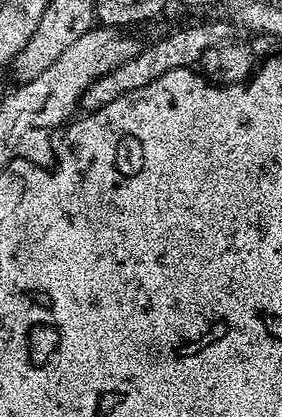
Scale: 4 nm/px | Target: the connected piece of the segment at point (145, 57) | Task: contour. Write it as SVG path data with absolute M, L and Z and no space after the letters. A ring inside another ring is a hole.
M206 20L203 24L190 24L187 28L178 28L171 36L164 36L152 44L139 47L138 52L128 62L124 62L108 74L96 78L92 86L82 91L82 103L80 105L83 113L95 112L108 102L116 102L124 94L132 94L132 90L140 90L140 86L148 86L148 82L156 82L168 70L177 68L194 68L201 61L204 50L208 46L223 44L225 40L235 39L236 32L226 20Z

